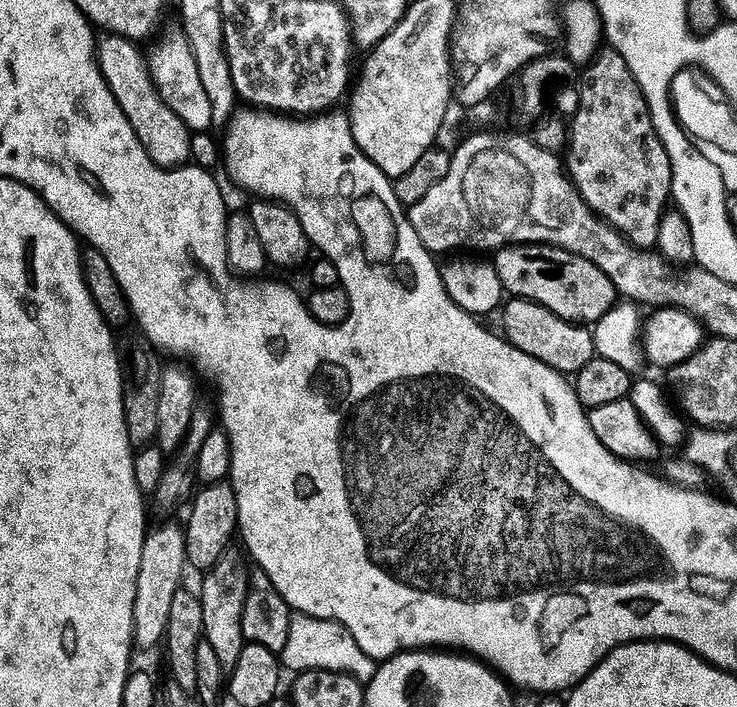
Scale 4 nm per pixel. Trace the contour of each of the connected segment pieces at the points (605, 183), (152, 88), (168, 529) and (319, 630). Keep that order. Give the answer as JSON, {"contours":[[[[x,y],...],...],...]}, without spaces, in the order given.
{"contours":[[[[613,50],[605,51],[601,51],[583,69],[580,105],[576,108],[576,117],[570,120],[570,131],[567,133],[566,171],[592,212],[612,228],[617,228],[636,248],[652,250],[657,247],[659,226],[673,199],[670,158],[655,132],[647,108],[648,100],[643,97],[634,74],[620,54]]],[[[105,35],[97,43],[97,64],[103,77],[106,78],[107,86],[111,93],[114,94],[115,101],[118,102],[119,108],[126,114],[127,121],[134,128],[138,140],[150,154],[150,158],[160,168],[179,168],[187,165],[191,159],[191,144],[194,141],[192,131],[184,122],[164,102],[156,92],[156,86],[152,81],[152,75],[148,71],[145,55],[142,56],[139,48],[133,41],[121,38],[116,35]]],[[[167,522],[163,523],[162,525],[159,525],[158,527],[155,527],[156,530],[152,531],[152,529],[145,535],[145,540],[143,544],[143,550],[142,550],[142,561],[141,565],[139,567],[138,572],[138,594],[135,596],[135,634],[133,636],[135,647],[140,651],[140,649],[148,652],[152,649],[154,649],[159,643],[160,645],[163,643],[163,640],[165,639],[165,636],[167,635],[167,625],[164,623],[164,621],[167,619],[167,612],[170,610],[170,606],[172,606],[172,599],[174,598],[174,594],[178,590],[180,590],[183,587],[184,582],[182,582],[184,578],[184,574],[186,570],[188,571],[188,555],[186,554],[185,550],[185,534],[184,534],[184,528],[179,525],[176,526],[177,523],[174,522]]],[[[293,615],[290,638],[282,653],[282,664],[292,674],[302,672],[343,672],[355,680],[367,682],[376,676],[377,661],[364,653],[362,646],[335,620],[319,620],[313,616]]]]}

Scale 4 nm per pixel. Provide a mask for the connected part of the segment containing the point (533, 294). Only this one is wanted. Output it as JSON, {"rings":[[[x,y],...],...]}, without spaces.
{"rings":[[[517,244],[501,248],[499,252],[495,253],[494,263],[498,278],[509,297],[538,302],[542,306],[546,306],[546,310],[554,310],[554,314],[558,314],[558,318],[566,318],[566,322],[595,326],[618,303],[618,293],[614,282],[610,282],[610,278],[606,274],[602,274],[602,270],[598,270],[598,266],[594,266],[594,262],[573,252],[552,248],[549,244]]]}

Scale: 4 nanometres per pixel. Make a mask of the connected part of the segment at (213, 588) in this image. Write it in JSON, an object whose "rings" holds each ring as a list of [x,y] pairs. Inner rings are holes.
{"rings":[[[236,550],[225,552],[223,558],[214,567],[209,568],[203,577],[204,585],[198,588],[198,595],[204,617],[204,633],[225,673],[230,674],[234,666],[238,666],[238,658],[242,658],[245,638],[242,634],[242,610],[246,610],[246,594],[248,593],[249,569],[244,569],[245,557],[239,556]]]}

